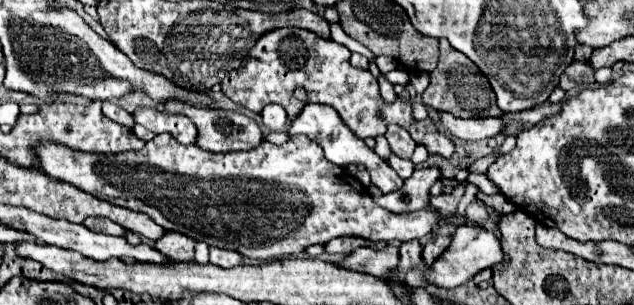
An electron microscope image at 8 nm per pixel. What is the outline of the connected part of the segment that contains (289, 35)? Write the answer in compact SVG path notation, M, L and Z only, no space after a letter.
M276 28L276 30L270 30L266 34L262 34L258 38L258 42L254 44L254 48L248 52L244 64L238 68L238 70L232 70L226 74L226 78L222 80L222 92L232 98L234 102L246 106L248 110L252 112L262 112L262 108L266 104L280 104L284 106L284 110L288 112L288 118L296 118L298 112L306 106L306 102L298 100L294 96L294 90L296 88L304 88L306 94L308 94L308 102L312 104L328 104L332 106L334 110L338 110L338 114L342 116L342 120L354 130L354 134L358 134L358 138L368 138L368 136L380 136L386 132L388 124L400 124L404 126L412 138L418 142L418 144L424 144L428 148L428 152L436 152L436 154L442 154L442 156L452 156L454 152L454 144L448 136L440 134L436 124L432 120L422 120L422 122L416 122L412 118L412 106L410 102L404 102L404 100L396 100L394 104L386 104L378 92L378 82L376 78L370 74L370 72L364 72L364 70L358 70L354 66L350 66L350 50L334 40L326 40L326 38L320 38L318 34L310 32L310 30L304 30L304 28Z

